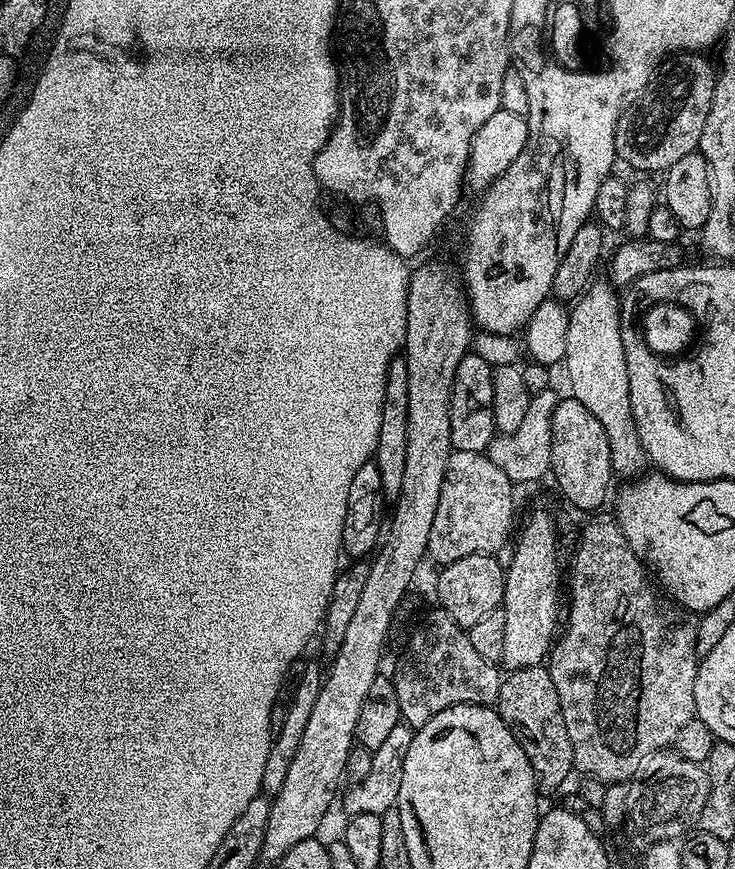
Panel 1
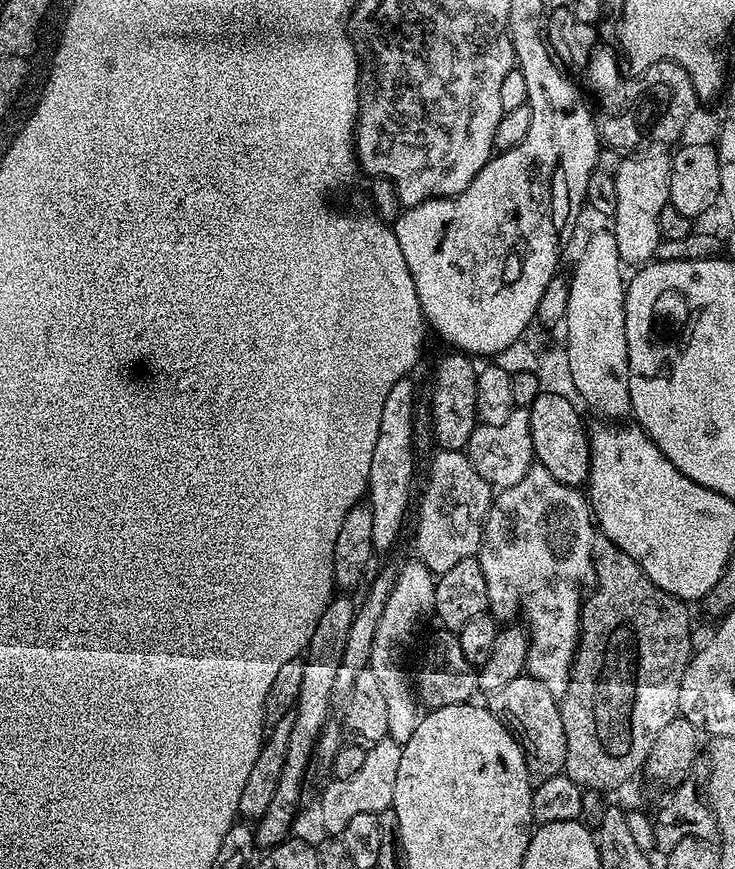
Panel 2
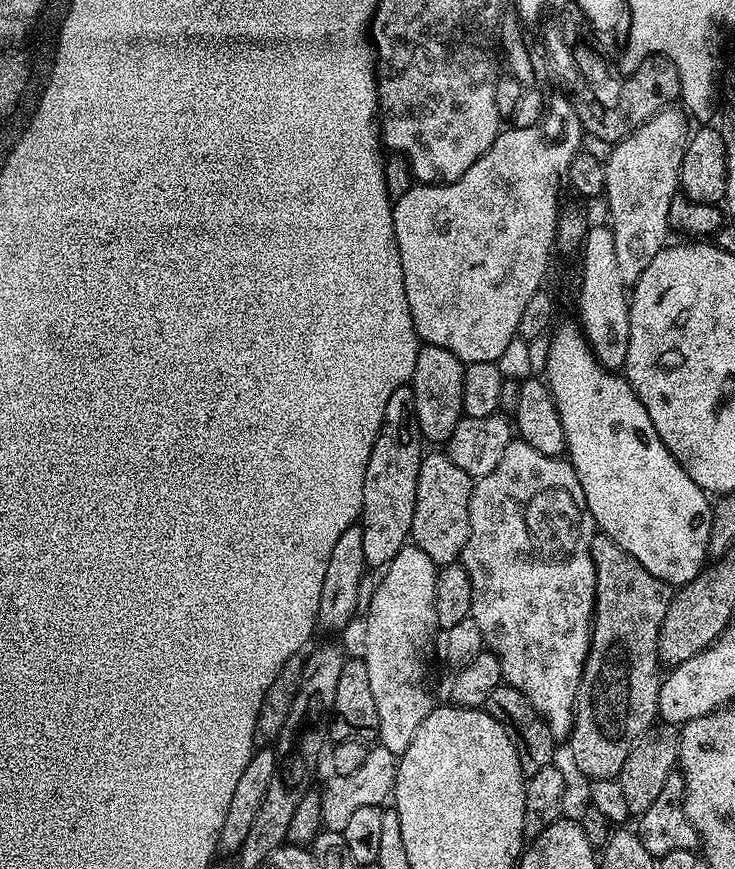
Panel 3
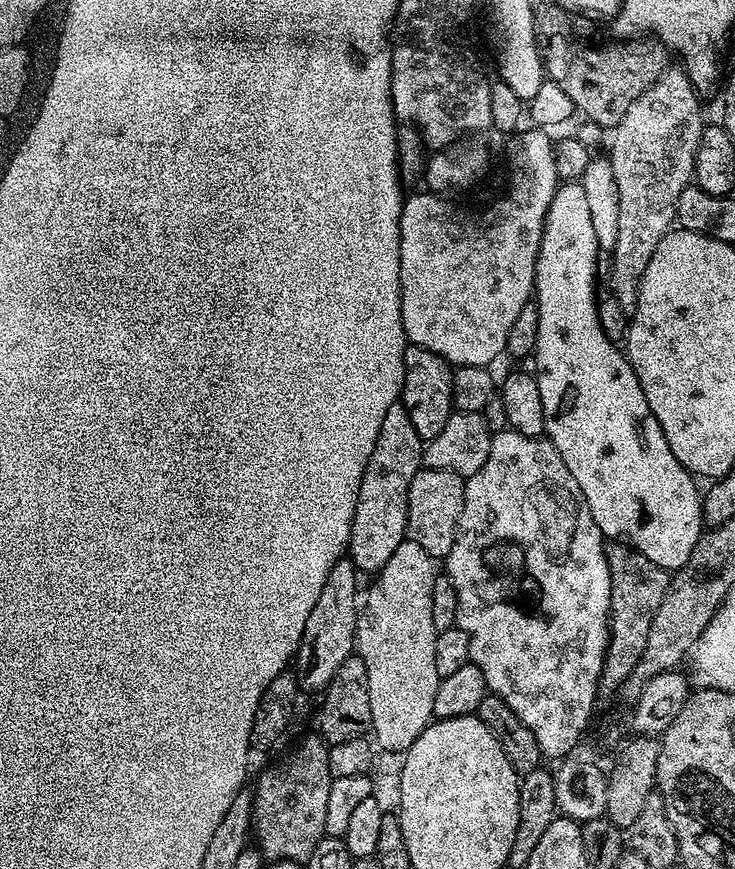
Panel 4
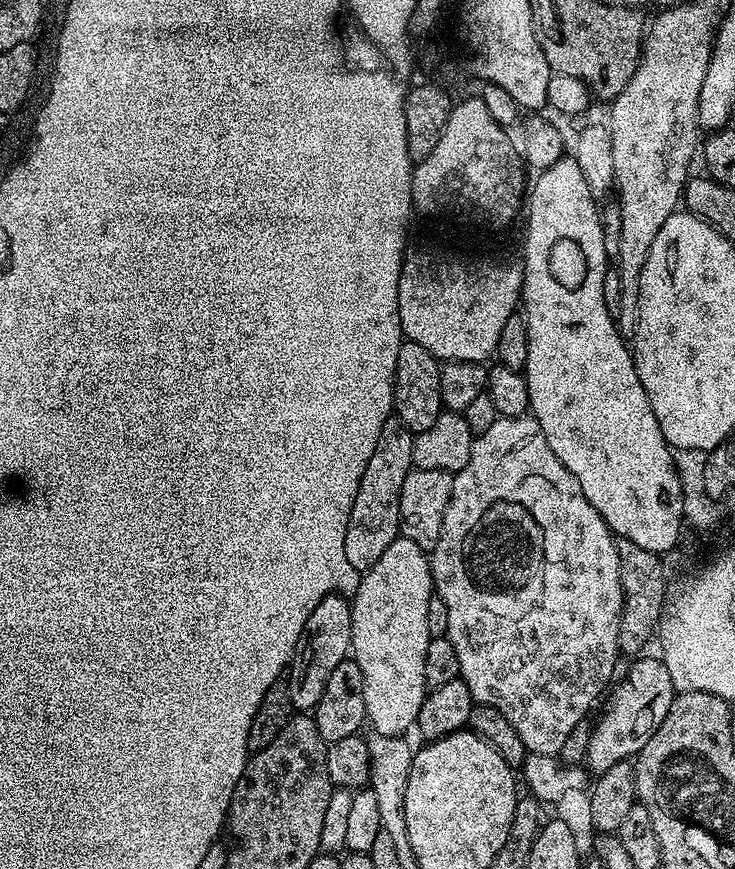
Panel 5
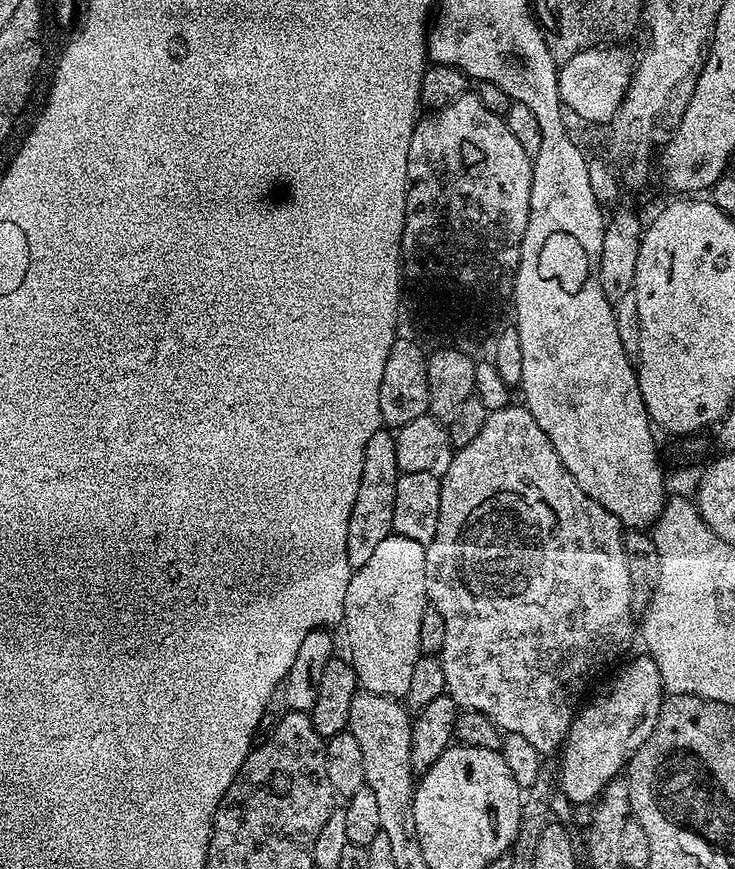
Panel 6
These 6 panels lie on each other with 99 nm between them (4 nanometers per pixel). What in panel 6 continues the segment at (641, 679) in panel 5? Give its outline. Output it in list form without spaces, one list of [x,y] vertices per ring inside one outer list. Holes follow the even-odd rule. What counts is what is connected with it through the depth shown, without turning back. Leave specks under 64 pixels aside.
[[[639,655],[633,660],[625,659],[615,669],[617,672],[608,689],[598,693],[592,701],[589,699],[572,718],[562,745],[564,758],[560,762],[560,786],[558,784],[559,791],[564,791],[565,798],[572,804],[591,805],[600,791],[627,769],[629,760],[642,742],[650,738],[658,722],[666,695],[662,674],[658,674],[658,666],[649,656]]]

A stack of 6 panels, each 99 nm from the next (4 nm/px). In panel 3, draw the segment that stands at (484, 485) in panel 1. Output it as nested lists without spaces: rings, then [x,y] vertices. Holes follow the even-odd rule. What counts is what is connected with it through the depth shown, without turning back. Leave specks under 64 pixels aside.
[[[432,450],[420,461],[418,490],[414,502],[414,522],[410,533],[411,543],[416,544],[437,566],[455,564],[464,553],[470,530],[470,498],[474,477],[466,474],[462,466],[454,466],[443,451]]]

